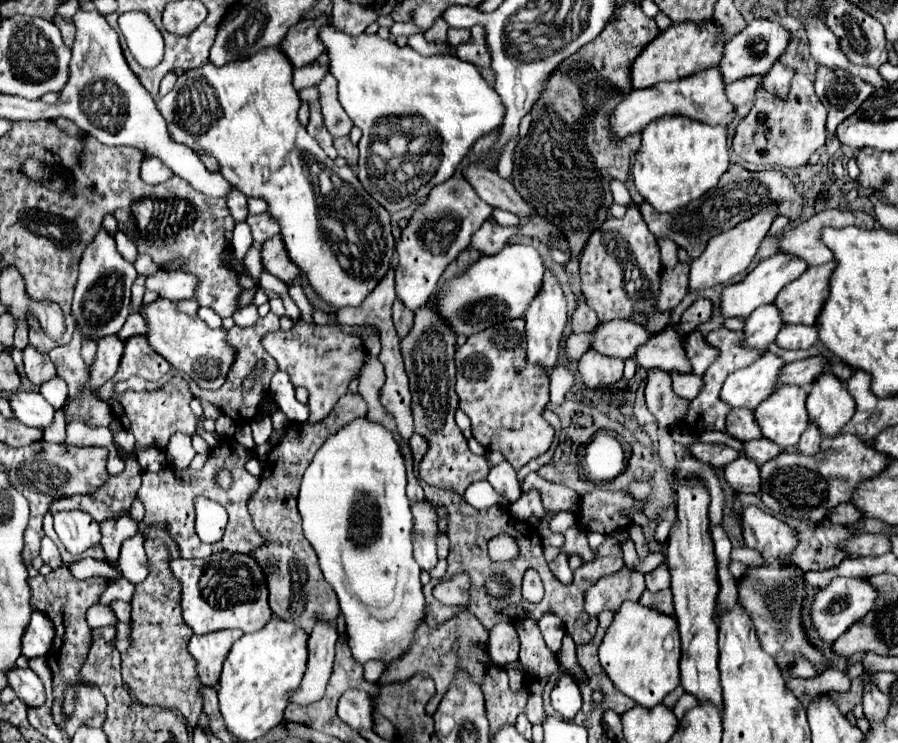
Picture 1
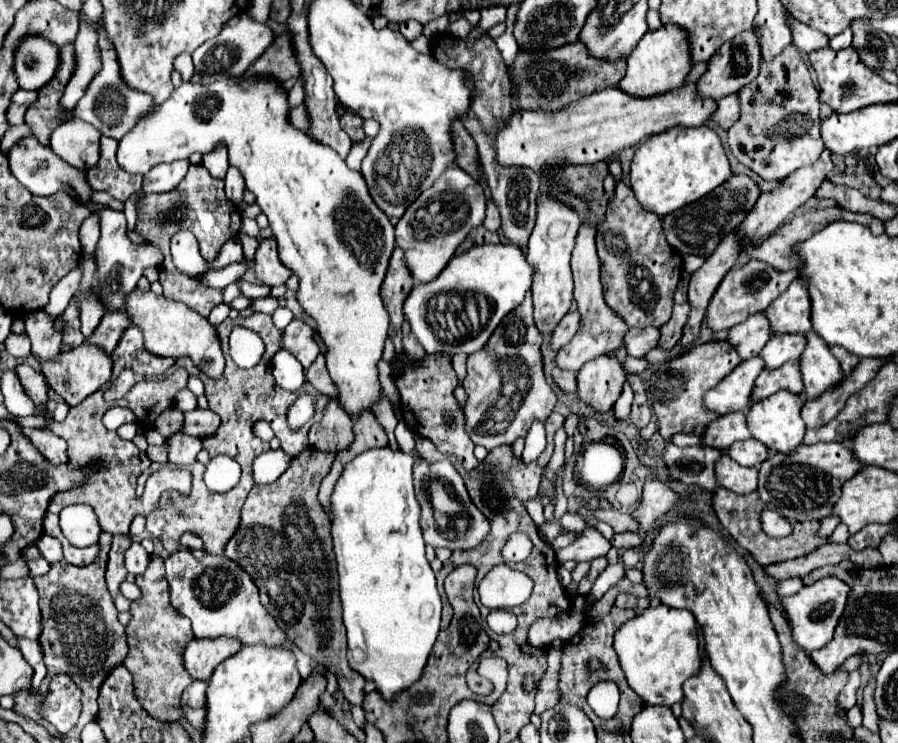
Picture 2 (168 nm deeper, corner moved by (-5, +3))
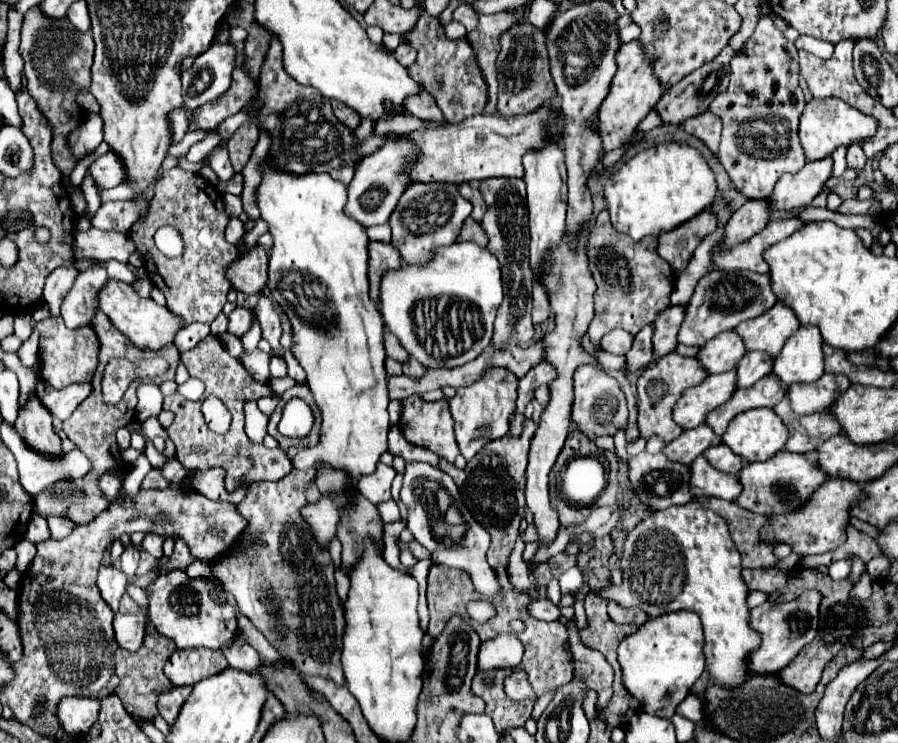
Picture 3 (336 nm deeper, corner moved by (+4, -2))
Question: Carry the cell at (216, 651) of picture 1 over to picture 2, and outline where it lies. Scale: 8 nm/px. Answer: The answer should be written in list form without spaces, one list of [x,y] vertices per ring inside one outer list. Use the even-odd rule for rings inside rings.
[[[215,637],[215,639],[193,639],[183,651],[185,669],[193,679],[209,681],[213,669],[241,647],[241,641],[235,637]]]

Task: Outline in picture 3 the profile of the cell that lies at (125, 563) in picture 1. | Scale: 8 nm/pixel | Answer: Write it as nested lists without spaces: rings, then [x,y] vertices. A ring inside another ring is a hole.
[[[128,544],[124,548],[124,554],[120,556],[120,568],[126,576],[134,576],[136,568],[138,568],[138,562],[140,562],[140,550],[134,546],[134,544]]]

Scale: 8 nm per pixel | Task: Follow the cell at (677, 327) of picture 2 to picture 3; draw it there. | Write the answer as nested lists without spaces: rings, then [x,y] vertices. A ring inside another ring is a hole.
[[[648,324],[634,336],[634,344],[626,352],[624,372],[630,374],[630,372],[642,370],[652,362],[652,358],[654,358],[654,354],[652,354],[652,324]]]

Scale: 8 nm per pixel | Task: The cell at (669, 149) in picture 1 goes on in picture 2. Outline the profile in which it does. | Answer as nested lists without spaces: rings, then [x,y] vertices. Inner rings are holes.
[[[673,127],[649,137],[635,151],[631,163],[631,189],[641,205],[659,217],[711,193],[731,177],[729,159],[719,135],[707,127]]]

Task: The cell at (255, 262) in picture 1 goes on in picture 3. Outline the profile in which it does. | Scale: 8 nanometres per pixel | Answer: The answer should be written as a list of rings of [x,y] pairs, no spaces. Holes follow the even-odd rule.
[[[232,218],[226,226],[226,238],[230,244],[236,244],[240,240],[240,236],[244,234],[244,224],[238,218]]]

